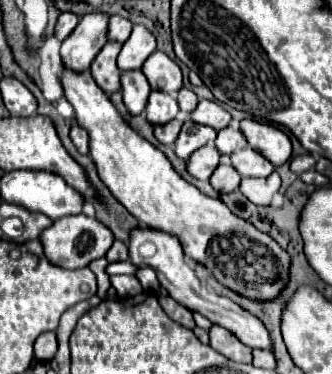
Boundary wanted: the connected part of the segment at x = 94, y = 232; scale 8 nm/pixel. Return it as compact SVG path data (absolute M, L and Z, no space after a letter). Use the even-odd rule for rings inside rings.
M77 214L77 216L63 216L63 218L55 220L51 228L41 232L39 240L43 244L45 258L51 264L65 268L65 270L79 270L79 268L85 268L89 262L105 256L105 252L113 244L113 234L99 220L89 218L85 214Z

